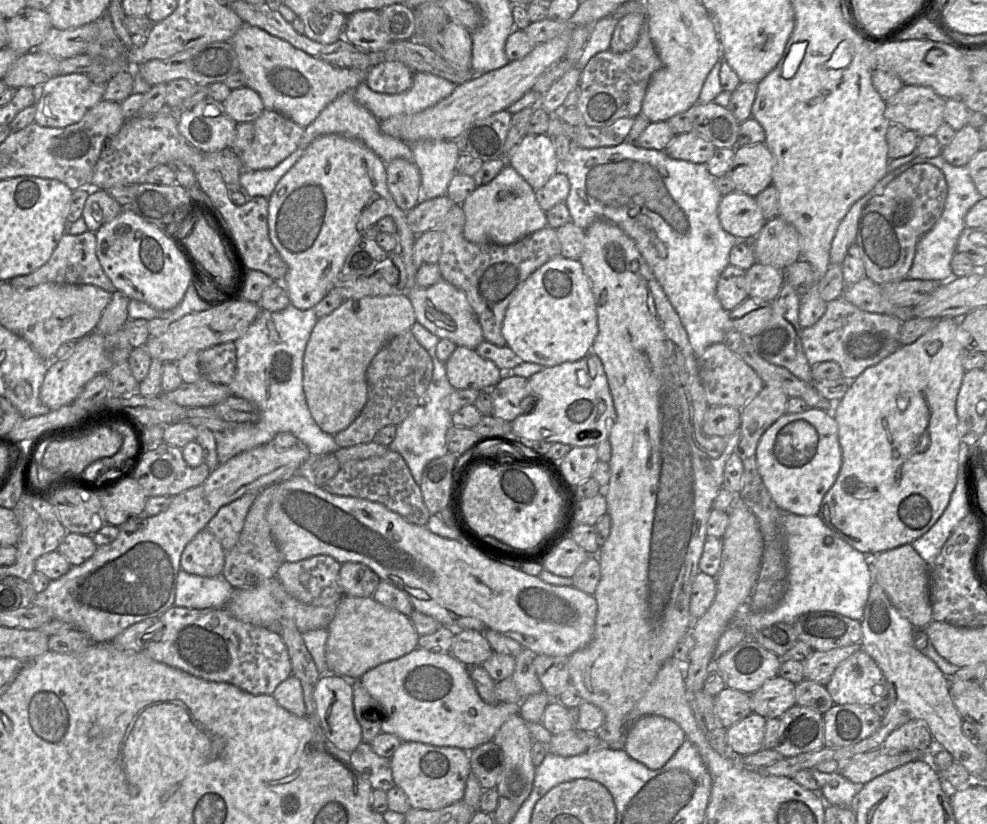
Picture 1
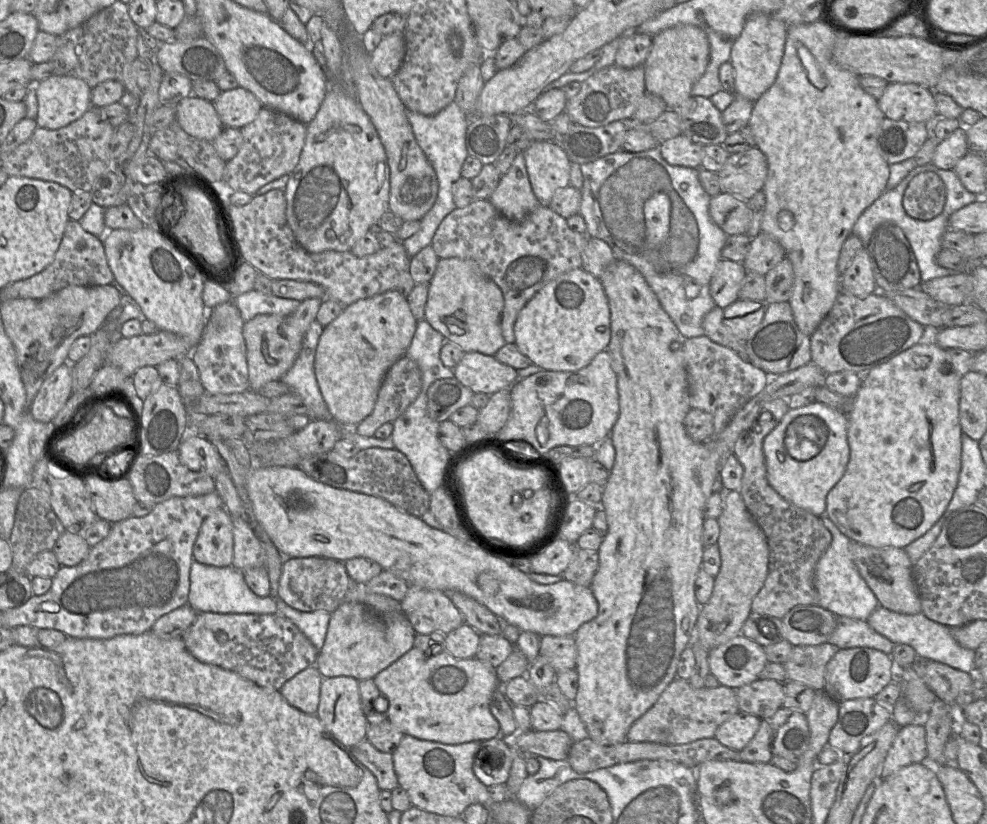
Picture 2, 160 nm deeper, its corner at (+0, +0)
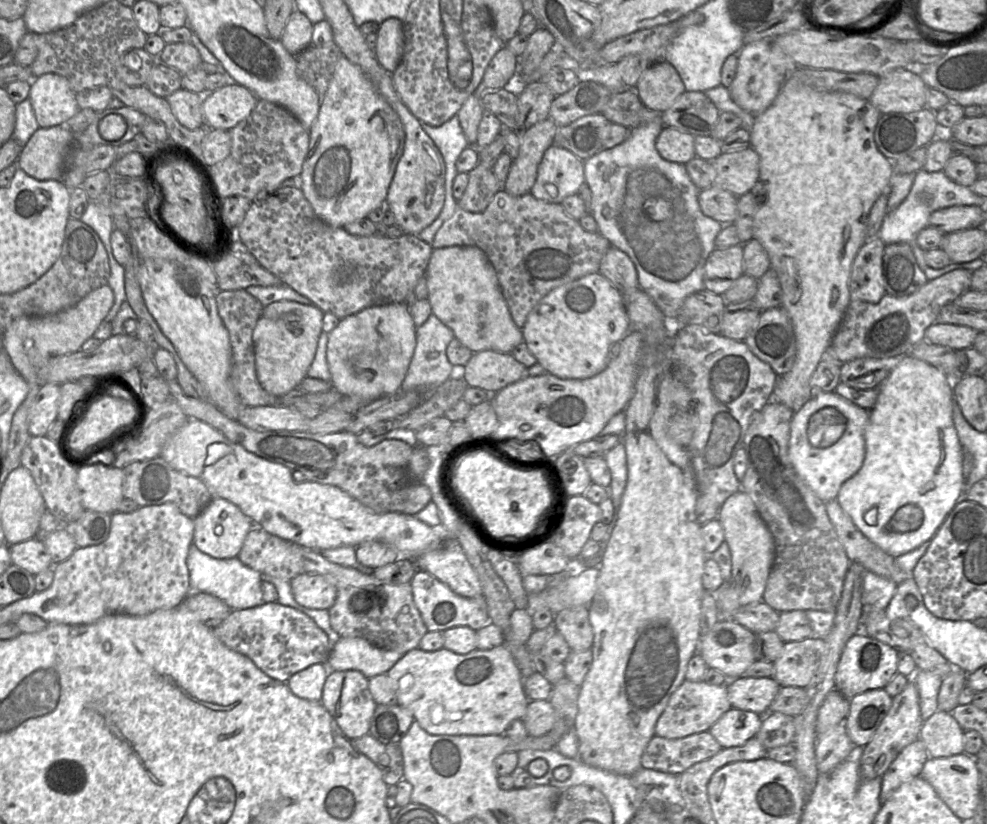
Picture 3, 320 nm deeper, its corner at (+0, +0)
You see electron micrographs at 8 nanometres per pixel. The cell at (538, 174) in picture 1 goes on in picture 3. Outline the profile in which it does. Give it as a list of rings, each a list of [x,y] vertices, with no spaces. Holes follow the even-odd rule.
[[[553,144],[538,166],[531,194],[545,202],[561,204],[566,197],[578,193],[584,182],[584,161]]]

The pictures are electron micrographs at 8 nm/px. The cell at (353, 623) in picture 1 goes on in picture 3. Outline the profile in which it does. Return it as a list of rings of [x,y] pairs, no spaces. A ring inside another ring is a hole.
[[[340,637],[331,649],[326,665],[330,671],[355,670],[369,679],[387,673],[403,655],[378,648],[363,638]]]

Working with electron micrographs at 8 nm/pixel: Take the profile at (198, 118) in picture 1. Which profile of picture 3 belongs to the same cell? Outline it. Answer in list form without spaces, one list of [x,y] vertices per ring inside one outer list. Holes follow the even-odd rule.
[[[180,88],[166,97],[166,101],[178,122],[184,127],[196,129],[204,126],[203,95]]]

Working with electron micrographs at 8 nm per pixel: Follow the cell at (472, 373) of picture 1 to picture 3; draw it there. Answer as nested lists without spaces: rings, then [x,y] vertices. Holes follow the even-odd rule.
[[[491,350],[473,353],[463,367],[456,368],[456,375],[461,375],[468,387],[480,388],[488,393],[497,393],[529,376],[528,368],[511,353]]]

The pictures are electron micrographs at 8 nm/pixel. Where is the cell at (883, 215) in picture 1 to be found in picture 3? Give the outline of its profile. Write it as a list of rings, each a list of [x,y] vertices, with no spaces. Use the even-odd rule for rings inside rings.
[[[906,243],[885,246],[883,277],[886,293],[896,297],[914,294],[928,282],[916,261],[912,248]]]

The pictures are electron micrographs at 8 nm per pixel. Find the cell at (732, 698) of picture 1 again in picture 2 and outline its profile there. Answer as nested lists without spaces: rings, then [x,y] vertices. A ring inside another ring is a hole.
[[[675,678],[657,701],[630,727],[626,741],[679,745],[712,738],[717,728],[739,711],[735,690],[719,684],[714,688],[693,688],[687,680]]]

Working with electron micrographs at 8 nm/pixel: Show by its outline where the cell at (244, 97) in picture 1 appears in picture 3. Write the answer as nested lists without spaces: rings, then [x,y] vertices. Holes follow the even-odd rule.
[[[233,81],[205,93],[202,101],[204,127],[229,130],[247,118],[258,101],[248,88]]]

